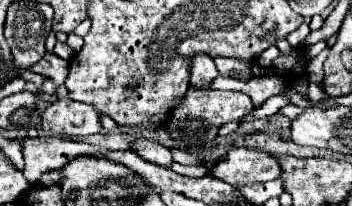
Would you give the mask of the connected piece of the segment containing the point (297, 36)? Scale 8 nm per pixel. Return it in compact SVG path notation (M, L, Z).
M303 23L298 29L290 33L286 40L292 47L298 48L299 46L304 46L305 39L310 33L310 28L307 23Z

